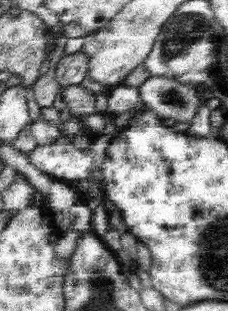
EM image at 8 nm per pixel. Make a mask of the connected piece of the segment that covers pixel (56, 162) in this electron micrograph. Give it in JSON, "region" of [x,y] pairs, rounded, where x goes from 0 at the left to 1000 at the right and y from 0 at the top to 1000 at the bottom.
{"region":[[[544,405],[513,408],[491,431],[412,441],[412,460],[399,466],[399,479],[382,479],[382,486],[342,479],[294,431],[259,431],[224,460],[206,460],[206,466],[162,466],[162,473],[145,473],[136,486],[118,489],[118,524],[145,531],[171,556],[224,572],[285,582],[390,579],[399,576],[395,556],[404,543],[443,537],[465,502],[465,486],[478,466],[487,466],[487,453],[535,421],[544,421]]]}

